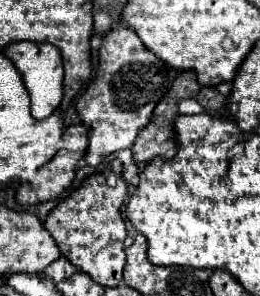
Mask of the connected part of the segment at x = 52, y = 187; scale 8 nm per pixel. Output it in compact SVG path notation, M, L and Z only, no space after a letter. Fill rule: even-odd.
M83 123L71 125L63 133L63 147L45 167L39 169L37 179L33 181L33 189L39 201L57 199L65 189L69 189L75 179L77 163L87 153L87 127Z

